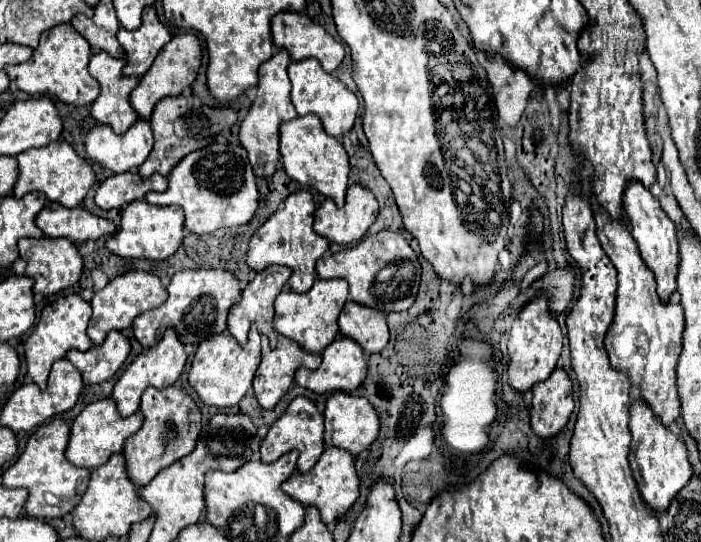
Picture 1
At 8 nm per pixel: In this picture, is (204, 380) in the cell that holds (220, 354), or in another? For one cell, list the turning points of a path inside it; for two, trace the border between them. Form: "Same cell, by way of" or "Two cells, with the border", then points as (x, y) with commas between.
Same cell, by way of (215, 369)

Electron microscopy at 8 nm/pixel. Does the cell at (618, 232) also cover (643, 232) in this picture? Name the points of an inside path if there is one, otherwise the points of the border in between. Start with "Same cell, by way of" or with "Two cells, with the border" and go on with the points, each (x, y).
Two cells, with the border (625, 220), (628, 222), (628, 226), (630, 226), (631, 235), (635, 238), (645, 263), (648, 264), (649, 269), (654, 273), (657, 285)

